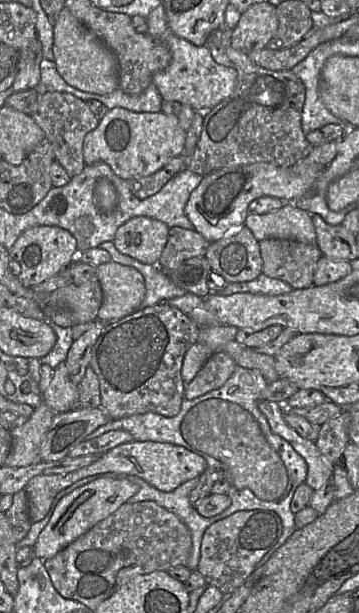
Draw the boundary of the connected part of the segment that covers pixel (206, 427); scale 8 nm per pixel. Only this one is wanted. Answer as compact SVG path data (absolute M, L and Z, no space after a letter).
M237 366L232 376L219 389L192 400L184 398L179 413L174 417L147 412L112 420L87 435L84 441L99 437L109 431L124 430L132 435L133 441L153 441L182 446L202 457L208 467L213 469L222 467L226 473L230 483L227 496L231 504L223 512L215 515L215 518L222 515L223 519L238 511L267 510L278 515L283 528L294 528L295 514L290 510L290 502L296 488L306 483L307 464L289 442L271 431L266 418L259 411L258 403L263 400L263 392L267 385L268 383L258 370Z

